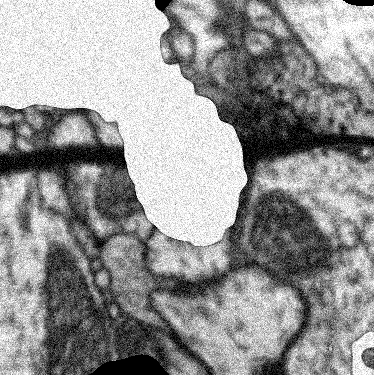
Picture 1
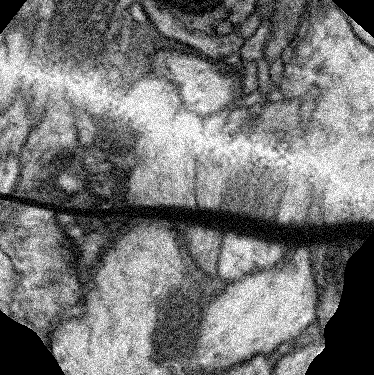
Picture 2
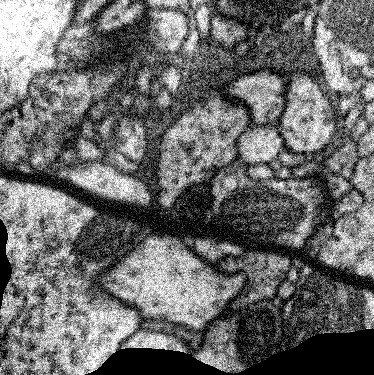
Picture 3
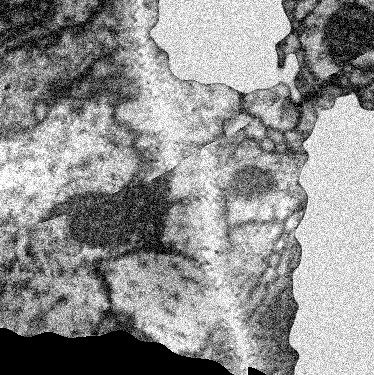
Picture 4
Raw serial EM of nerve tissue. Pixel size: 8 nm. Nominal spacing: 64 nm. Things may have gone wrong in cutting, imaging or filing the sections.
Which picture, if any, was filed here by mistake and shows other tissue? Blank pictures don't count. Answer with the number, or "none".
none

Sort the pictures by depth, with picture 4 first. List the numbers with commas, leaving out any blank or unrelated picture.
4, 1, 3, 2

